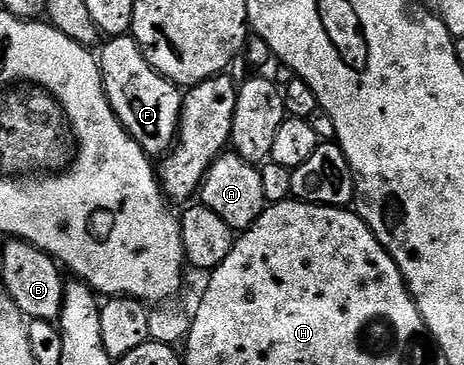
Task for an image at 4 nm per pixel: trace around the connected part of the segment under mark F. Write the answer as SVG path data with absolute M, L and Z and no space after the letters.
M130 35L112 37L106 43L107 46L104 44L98 50L97 60L103 76L105 95L117 119L148 157L152 159L166 157L175 144L175 138L179 136L179 116L183 106L180 86L161 76L148 63L134 37Z

